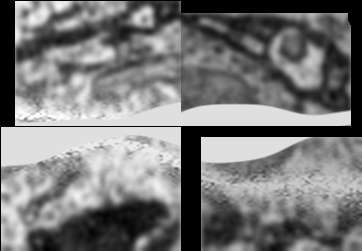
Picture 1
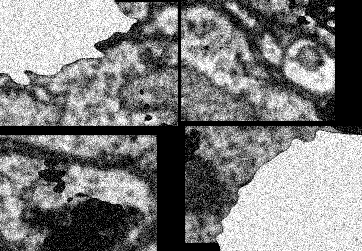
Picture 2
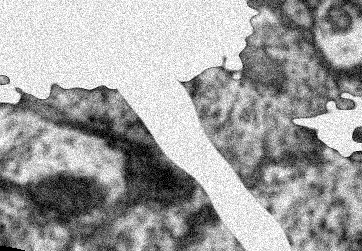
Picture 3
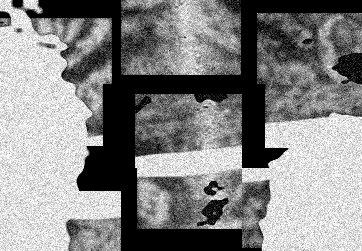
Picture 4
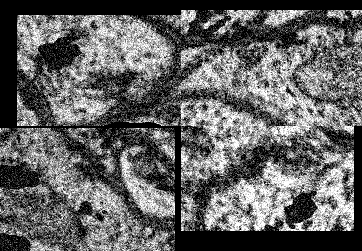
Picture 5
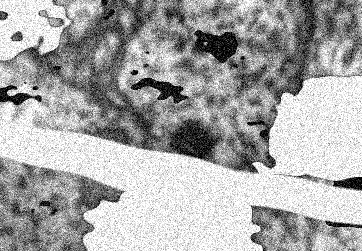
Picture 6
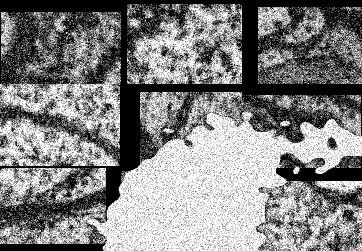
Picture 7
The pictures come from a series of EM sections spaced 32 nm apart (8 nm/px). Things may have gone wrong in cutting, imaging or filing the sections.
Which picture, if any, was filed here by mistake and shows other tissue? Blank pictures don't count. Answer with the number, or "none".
6

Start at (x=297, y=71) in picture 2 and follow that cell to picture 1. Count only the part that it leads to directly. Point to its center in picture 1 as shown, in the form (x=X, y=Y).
(x=297, y=58)

